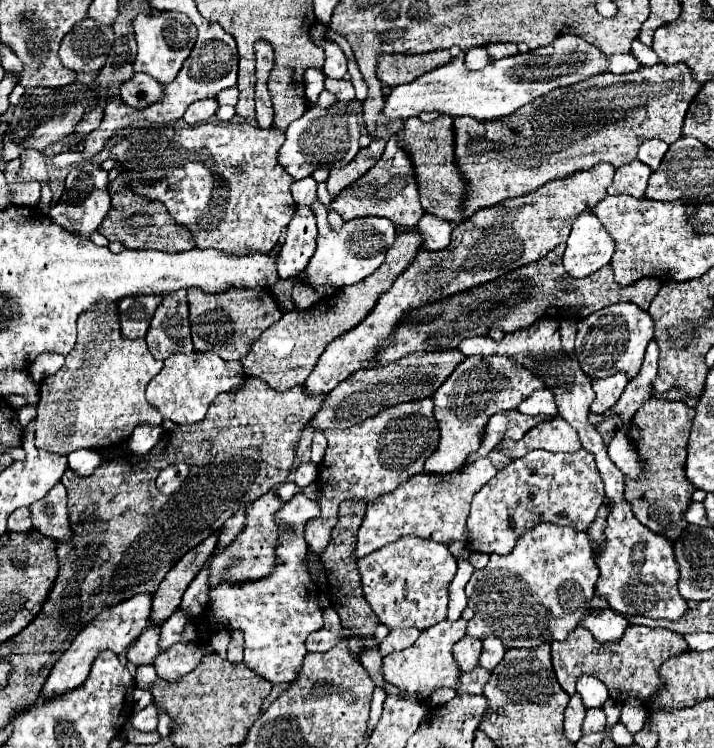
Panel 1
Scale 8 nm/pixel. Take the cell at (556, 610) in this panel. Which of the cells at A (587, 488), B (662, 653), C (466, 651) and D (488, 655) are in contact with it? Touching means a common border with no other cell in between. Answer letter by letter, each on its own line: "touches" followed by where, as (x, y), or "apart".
A: touches (530, 527)
B: touches (567, 635)
C: touches (474, 637)
D: touches (495, 636)

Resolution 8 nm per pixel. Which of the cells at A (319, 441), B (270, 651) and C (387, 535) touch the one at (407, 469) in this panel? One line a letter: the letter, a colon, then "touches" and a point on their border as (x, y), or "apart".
A: touches (326, 446)
B: touches (304, 536)
C: touches (394, 488)

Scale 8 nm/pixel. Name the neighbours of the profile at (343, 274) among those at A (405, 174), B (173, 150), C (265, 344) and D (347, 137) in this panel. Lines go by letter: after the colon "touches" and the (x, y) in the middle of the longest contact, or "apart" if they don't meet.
A: touches (375, 216)
B: touches (292, 194)
C: touches (376, 268)
D: touches (303, 177)

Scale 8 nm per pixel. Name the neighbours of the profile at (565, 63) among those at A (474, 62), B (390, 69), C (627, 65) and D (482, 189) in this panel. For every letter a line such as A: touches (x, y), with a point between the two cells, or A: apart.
A: touches (473, 70)
B: touches (421, 75)
C: touches (608, 63)
D: touches (529, 101)

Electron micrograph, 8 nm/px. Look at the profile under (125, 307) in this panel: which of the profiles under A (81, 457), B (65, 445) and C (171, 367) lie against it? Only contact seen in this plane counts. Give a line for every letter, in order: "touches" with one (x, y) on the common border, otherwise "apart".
A: apart
B: touches (119, 327)
C: apart

